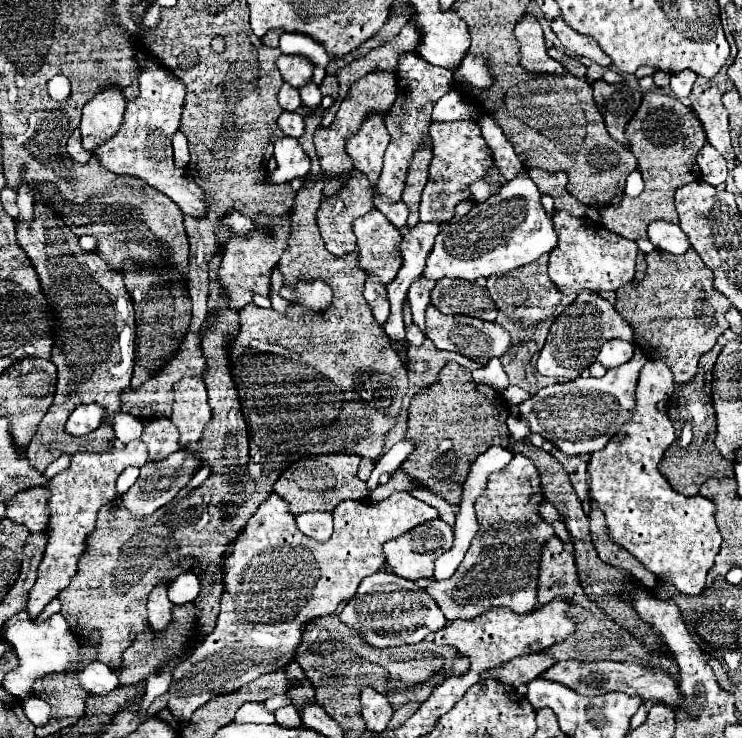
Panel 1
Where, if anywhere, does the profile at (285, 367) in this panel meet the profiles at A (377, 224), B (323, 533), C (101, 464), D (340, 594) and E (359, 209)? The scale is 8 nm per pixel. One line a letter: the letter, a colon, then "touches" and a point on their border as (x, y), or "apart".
A: touches (357, 263)
B: apart
C: touches (85, 547)
D: touches (244, 528)
E: touches (321, 235)

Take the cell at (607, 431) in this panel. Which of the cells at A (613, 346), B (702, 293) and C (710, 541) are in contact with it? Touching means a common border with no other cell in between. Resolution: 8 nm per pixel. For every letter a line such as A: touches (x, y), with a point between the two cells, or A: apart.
A: touches (624, 362)
B: touches (642, 352)
C: touches (630, 416)

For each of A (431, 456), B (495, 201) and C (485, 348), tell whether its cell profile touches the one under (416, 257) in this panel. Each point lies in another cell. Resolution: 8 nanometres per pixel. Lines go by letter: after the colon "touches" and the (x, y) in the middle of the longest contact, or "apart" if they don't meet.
A: apart
B: touches (431, 250)
C: apart

